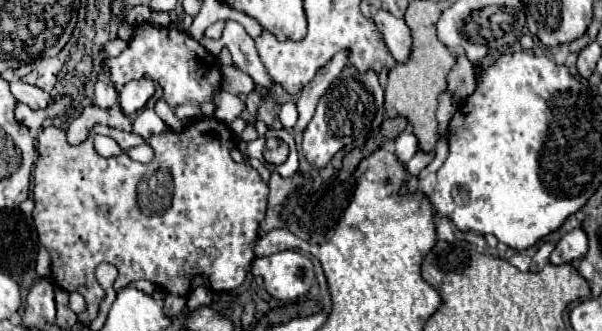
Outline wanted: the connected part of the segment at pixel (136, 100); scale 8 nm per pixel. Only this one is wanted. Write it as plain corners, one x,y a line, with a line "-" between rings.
151,78
127,82
119,92
119,106
121,106
123,114
131,116
131,114
139,112
147,104
147,100
153,96
153,92
155,92
155,84

